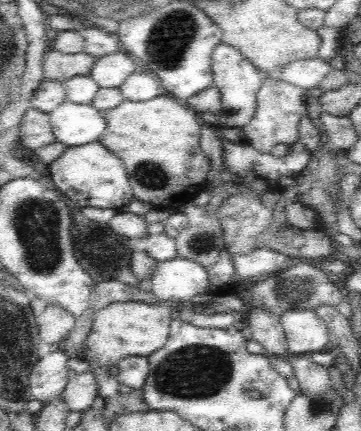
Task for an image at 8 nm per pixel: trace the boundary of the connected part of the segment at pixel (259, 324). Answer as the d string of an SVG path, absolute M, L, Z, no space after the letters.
M252 307L252 313L248 315L247 327L250 327L253 339L264 348L265 356L289 358L280 316L274 316L270 311L262 308Z

